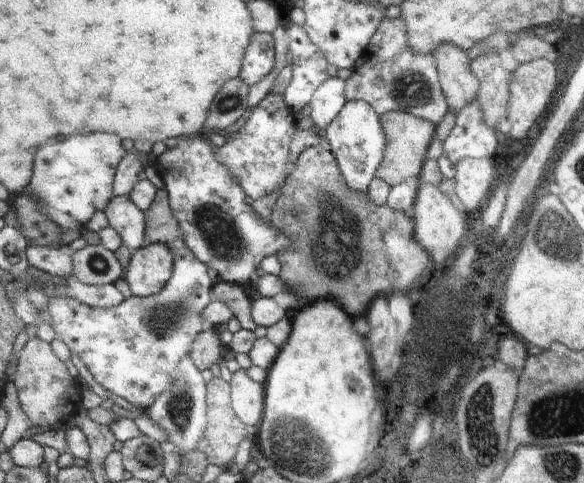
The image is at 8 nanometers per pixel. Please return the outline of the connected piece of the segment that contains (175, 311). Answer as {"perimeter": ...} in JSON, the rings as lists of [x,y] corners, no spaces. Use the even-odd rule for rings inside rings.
{"perimeter":[[[186,243],[171,250],[175,254],[175,274],[166,288],[158,294],[152,294],[150,300],[138,300],[138,296],[132,296],[112,308],[90,307],[72,296],[52,296],[48,300],[55,338],[61,340],[72,354],[79,356],[83,365],[104,389],[121,396],[141,410],[149,409],[162,392],[168,392],[172,384],[176,384],[180,376],[180,364],[188,356],[192,356],[196,337],[210,326],[204,310],[212,304],[216,276],[209,266],[192,254]]]}

